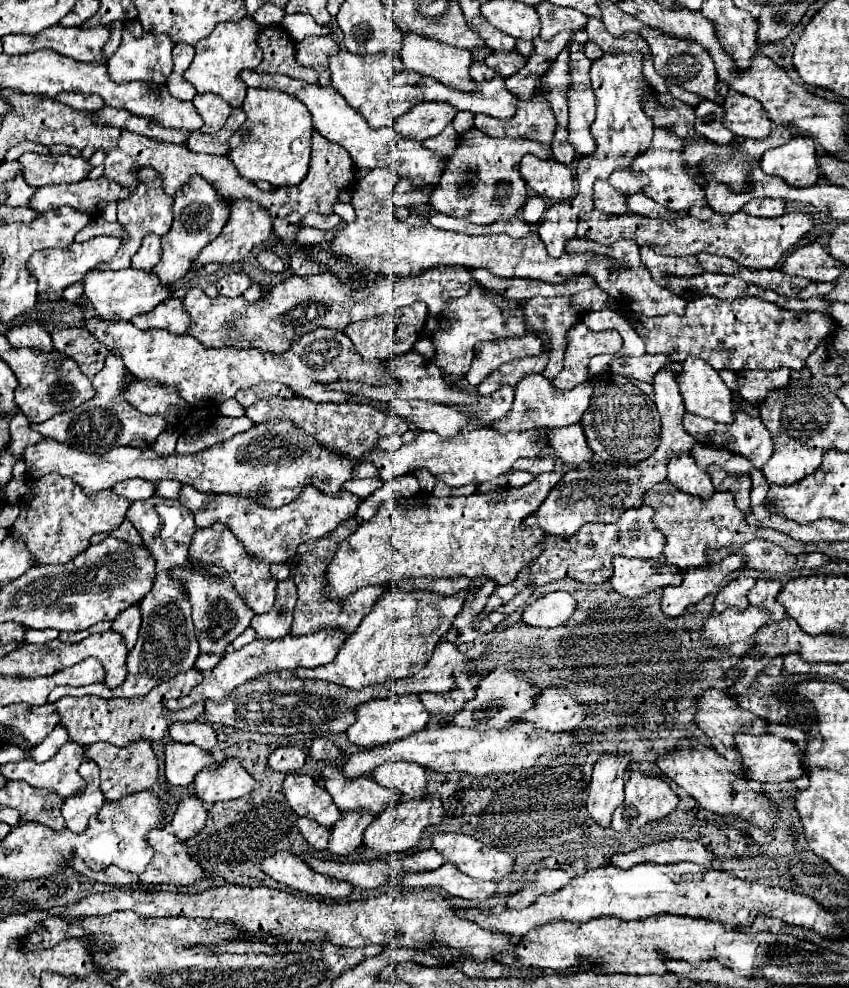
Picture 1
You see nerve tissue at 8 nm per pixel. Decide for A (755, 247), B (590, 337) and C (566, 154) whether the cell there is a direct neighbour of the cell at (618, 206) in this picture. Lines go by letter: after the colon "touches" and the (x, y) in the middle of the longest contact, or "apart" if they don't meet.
A: touches (610, 214)
B: apart
C: apart

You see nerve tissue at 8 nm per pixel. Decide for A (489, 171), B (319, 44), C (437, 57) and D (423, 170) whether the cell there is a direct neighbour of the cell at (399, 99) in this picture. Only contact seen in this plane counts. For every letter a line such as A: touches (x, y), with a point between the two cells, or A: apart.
A: apart
B: touches (328, 66)
C: touches (406, 67)
D: touches (358, 112)

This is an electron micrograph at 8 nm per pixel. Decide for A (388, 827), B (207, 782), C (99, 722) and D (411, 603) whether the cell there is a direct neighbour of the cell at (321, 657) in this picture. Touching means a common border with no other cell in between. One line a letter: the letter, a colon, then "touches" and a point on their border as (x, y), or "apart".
A: apart
B: apart
C: touches (179, 697)
D: touches (327, 662)

